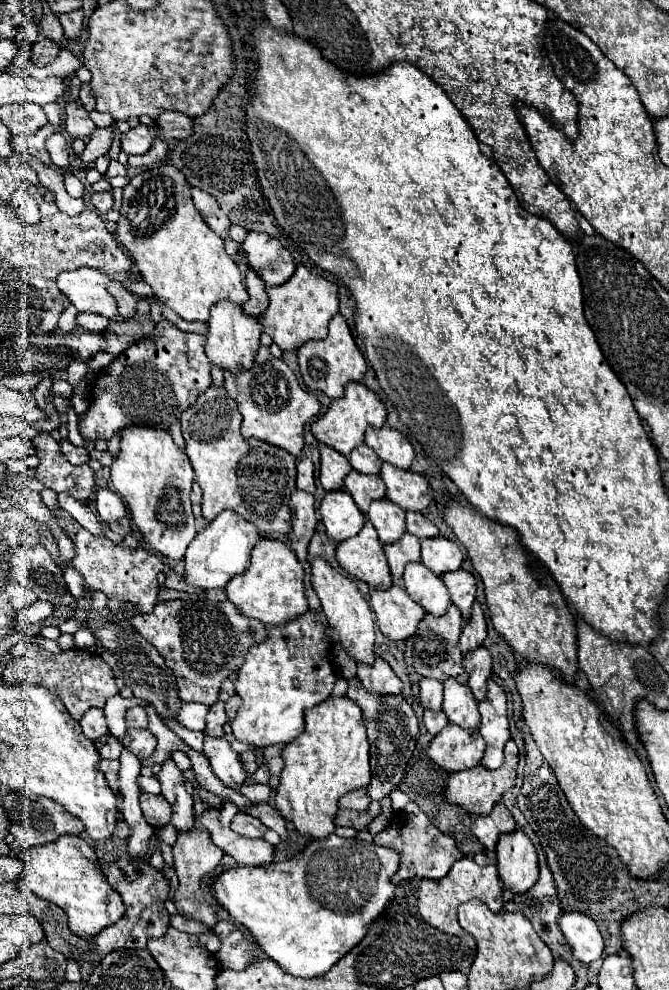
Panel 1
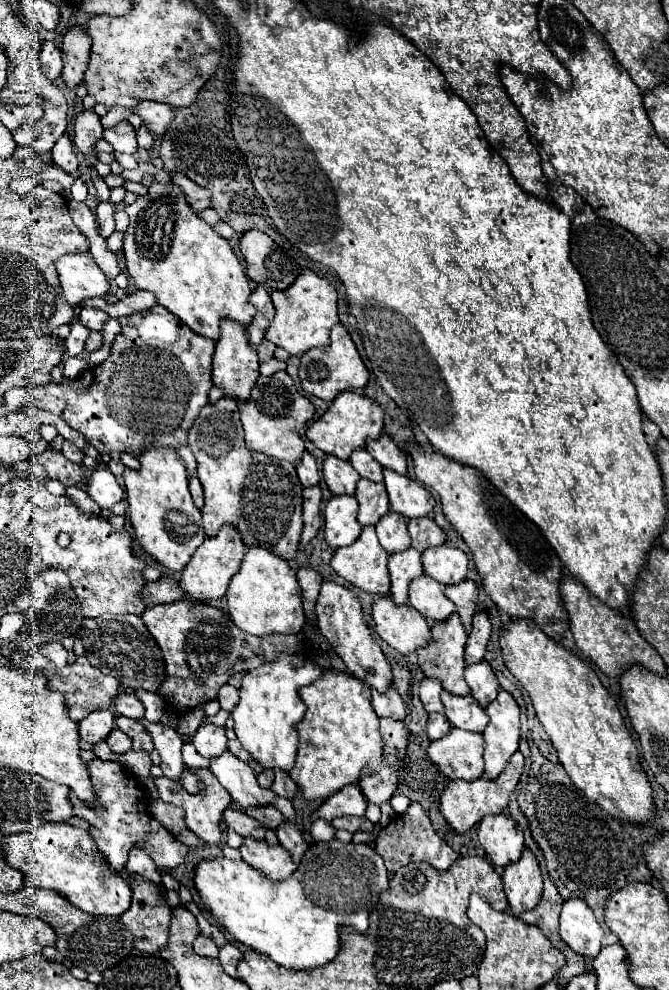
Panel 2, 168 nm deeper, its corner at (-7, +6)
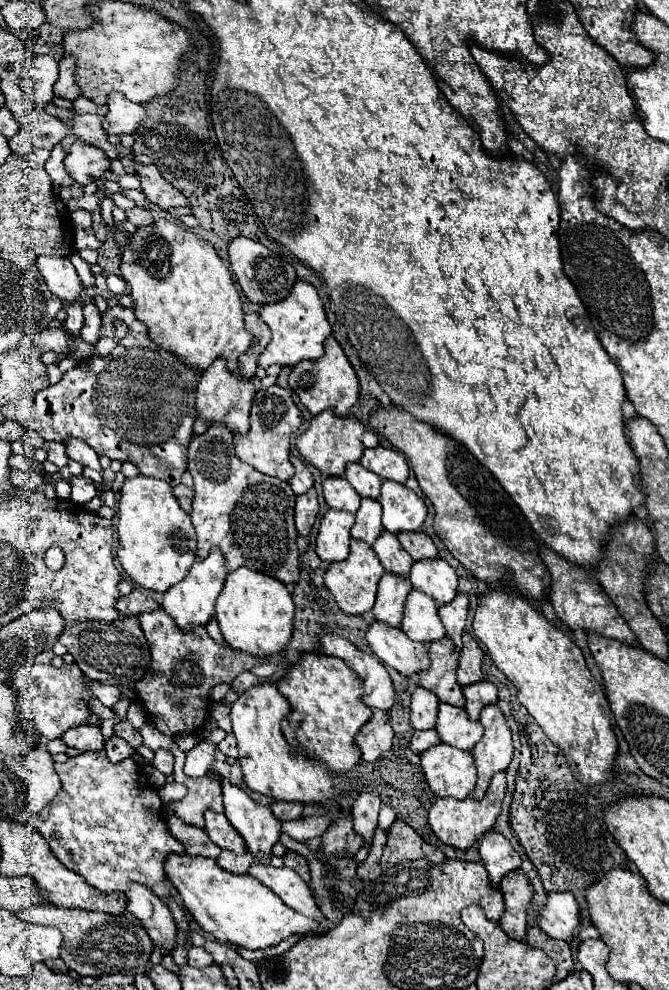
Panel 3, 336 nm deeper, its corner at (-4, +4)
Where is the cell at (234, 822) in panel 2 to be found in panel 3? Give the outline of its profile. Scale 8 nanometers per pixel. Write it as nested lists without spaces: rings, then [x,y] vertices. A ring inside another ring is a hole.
[[[207,811],[205,813],[205,831],[207,831],[209,839],[213,843],[217,843],[221,849],[229,849],[235,855],[247,853],[245,841],[241,839],[241,835],[237,835],[237,831],[233,831],[233,825],[225,817],[225,813],[217,815],[213,811]]]

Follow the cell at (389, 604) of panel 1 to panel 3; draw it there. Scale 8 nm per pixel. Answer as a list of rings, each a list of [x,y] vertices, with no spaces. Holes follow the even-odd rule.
[[[373,621],[367,629],[367,643],[379,661],[397,669],[401,675],[413,675],[429,667],[427,645],[409,639],[399,627]]]

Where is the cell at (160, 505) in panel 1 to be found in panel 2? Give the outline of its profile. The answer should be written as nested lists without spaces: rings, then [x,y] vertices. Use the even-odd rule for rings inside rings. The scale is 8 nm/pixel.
[[[148,447],[142,453],[140,463],[142,463],[142,467],[138,471],[134,471],[134,469],[124,471],[126,497],[128,497],[128,505],[130,505],[128,507],[128,519],[130,519],[132,529],[134,529],[134,539],[140,543],[142,551],[150,559],[154,559],[156,563],[160,563],[162,567],[166,567],[170,571],[182,571],[188,565],[194,551],[202,545],[202,541],[206,537],[204,529],[202,529],[202,513],[192,503],[192,497],[188,491],[186,465],[176,451],[164,449],[164,447]]]

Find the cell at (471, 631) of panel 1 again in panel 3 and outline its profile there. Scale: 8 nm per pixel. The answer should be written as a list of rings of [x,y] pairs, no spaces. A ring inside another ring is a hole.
[[[463,633],[463,649],[457,667],[459,685],[477,683],[481,679],[481,661],[483,661],[483,651],[477,639],[473,639],[469,633]]]

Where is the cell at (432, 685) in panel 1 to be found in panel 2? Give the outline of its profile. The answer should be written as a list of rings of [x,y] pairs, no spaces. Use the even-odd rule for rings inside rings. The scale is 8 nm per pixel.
[[[422,679],[420,701],[428,713],[442,713],[444,711],[442,701],[440,701],[440,693],[442,693],[442,683],[438,679]]]

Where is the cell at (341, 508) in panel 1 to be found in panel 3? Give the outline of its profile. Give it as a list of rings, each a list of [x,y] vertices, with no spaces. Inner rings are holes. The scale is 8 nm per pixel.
[[[329,509],[321,517],[319,535],[317,535],[317,555],[323,561],[343,561],[349,555],[351,527],[355,523],[355,515],[341,509]]]

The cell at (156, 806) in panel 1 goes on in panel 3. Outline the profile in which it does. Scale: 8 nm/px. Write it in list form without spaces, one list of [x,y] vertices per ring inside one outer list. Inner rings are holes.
[[[175,815],[165,817],[165,827],[185,847],[185,853],[203,855],[203,857],[211,857],[211,859],[219,857],[221,849],[215,843],[209,841],[209,837],[207,837],[207,833],[203,829],[187,825],[181,819],[177,819]]]

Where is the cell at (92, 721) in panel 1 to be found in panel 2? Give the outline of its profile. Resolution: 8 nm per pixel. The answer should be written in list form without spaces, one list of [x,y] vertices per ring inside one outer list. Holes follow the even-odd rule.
[[[108,709],[90,713],[86,719],[78,723],[80,739],[86,743],[100,743],[114,729],[114,715]]]

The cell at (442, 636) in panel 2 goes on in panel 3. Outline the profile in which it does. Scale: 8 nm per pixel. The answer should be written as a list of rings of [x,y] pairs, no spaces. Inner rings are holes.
[[[451,637],[431,641],[429,659],[431,659],[431,667],[419,671],[419,685],[433,691],[439,697],[439,701],[463,707],[465,699],[461,693],[461,685],[455,677],[459,651],[455,649]]]

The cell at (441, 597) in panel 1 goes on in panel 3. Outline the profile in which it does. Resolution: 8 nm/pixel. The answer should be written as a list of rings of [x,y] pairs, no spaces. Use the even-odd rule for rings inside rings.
[[[413,589],[407,595],[401,629],[413,641],[421,641],[421,643],[437,641],[445,637],[445,627],[439,617],[437,603],[429,595],[423,595],[423,591],[417,589]]]

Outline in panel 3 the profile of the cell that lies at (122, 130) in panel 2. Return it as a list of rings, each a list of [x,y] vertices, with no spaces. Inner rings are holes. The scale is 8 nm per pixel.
[[[75,115],[73,119],[73,133],[81,139],[85,139],[87,143],[101,147],[105,151],[105,155],[109,159],[117,159],[121,157],[121,151],[117,145],[109,143],[109,133],[103,129],[103,117],[101,115]]]

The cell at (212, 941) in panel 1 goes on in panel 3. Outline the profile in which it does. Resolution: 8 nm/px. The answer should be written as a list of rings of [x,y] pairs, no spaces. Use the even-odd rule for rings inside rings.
[[[191,947],[189,949],[189,957],[187,957],[187,963],[189,965],[195,965],[195,967],[205,967],[205,965],[211,965],[213,963],[213,957],[203,949],[203,947]]]

